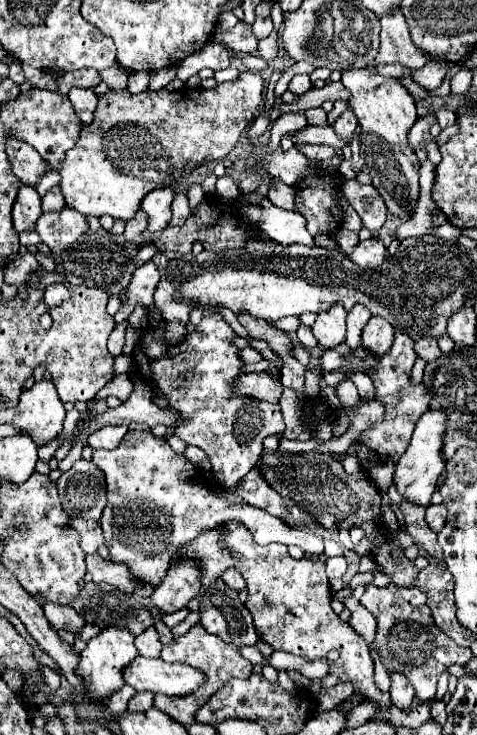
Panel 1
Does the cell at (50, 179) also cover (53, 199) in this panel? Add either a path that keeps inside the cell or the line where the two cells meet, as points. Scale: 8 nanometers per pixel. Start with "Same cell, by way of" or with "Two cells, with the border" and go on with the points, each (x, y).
Two cells, with the border (42, 198), (43, 195), (45, 195), (45, 193), (49, 191), (49, 189), (52, 189), (53, 187), (60, 185)

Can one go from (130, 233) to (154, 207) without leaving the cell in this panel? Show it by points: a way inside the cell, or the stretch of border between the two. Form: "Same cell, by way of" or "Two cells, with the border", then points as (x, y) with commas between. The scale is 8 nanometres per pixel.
Two cells, with the border (140, 210), (143, 210), (147, 214), (148, 221), (146, 231), (143, 233), (142, 236), (142, 242), (144, 244)

